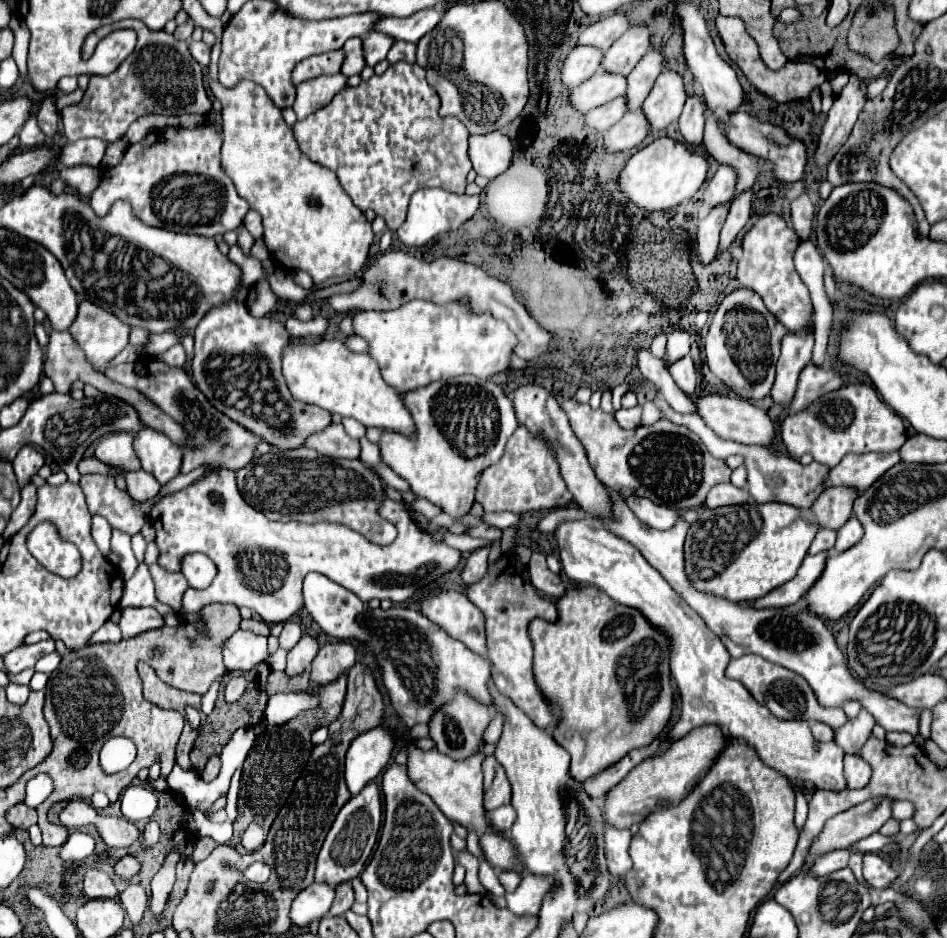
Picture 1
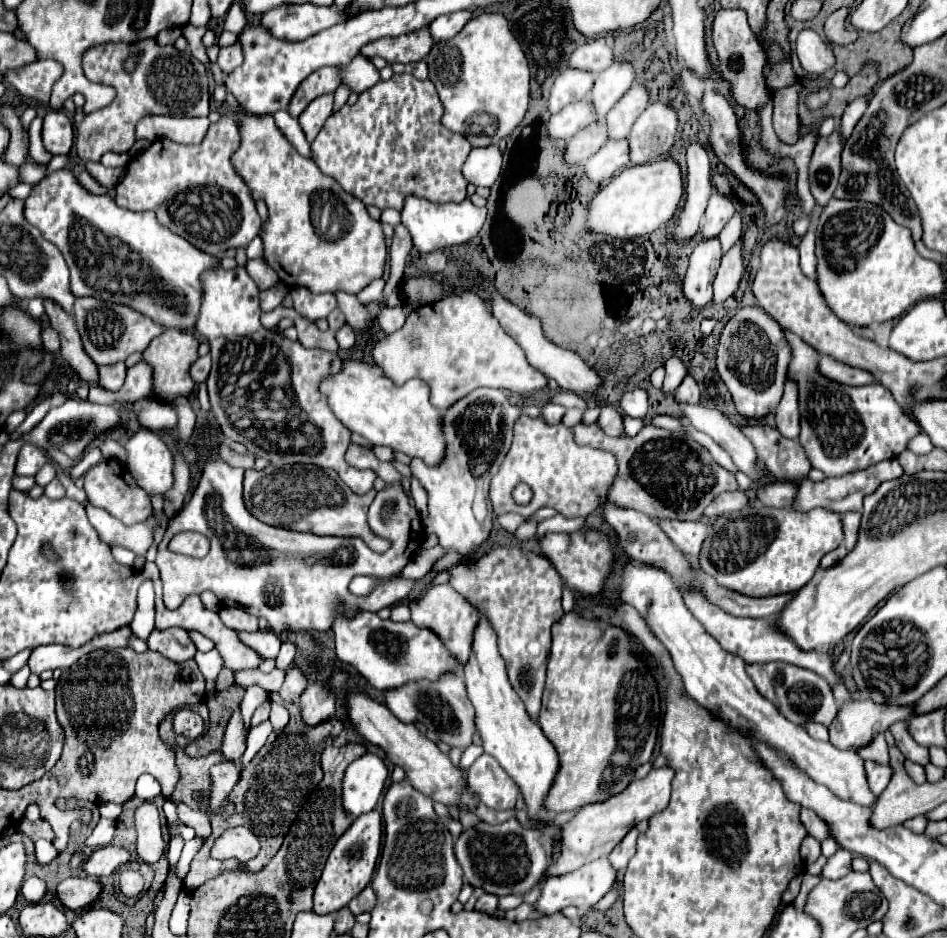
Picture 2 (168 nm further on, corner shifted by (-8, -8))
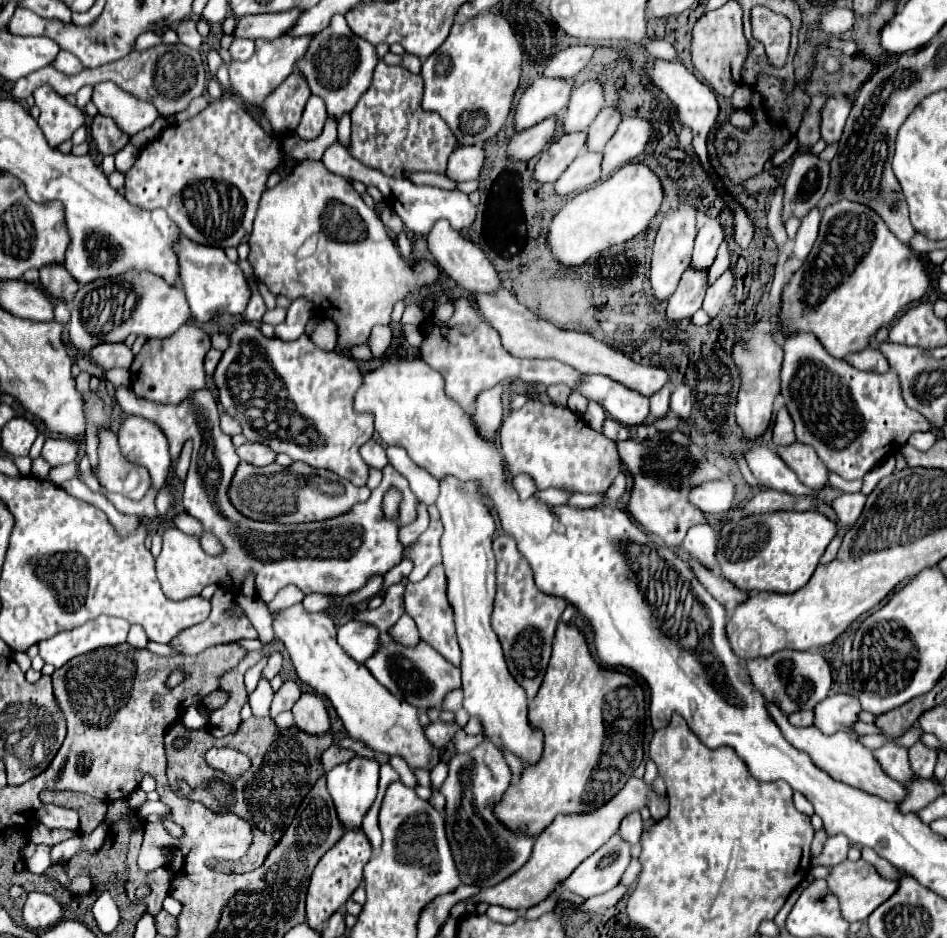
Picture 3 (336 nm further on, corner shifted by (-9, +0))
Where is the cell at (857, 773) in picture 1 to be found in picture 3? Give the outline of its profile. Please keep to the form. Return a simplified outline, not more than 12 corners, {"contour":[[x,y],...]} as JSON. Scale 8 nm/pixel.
{"contour":[[887,744],[873,750],[883,772],[897,782],[915,774],[909,768],[907,748]]}

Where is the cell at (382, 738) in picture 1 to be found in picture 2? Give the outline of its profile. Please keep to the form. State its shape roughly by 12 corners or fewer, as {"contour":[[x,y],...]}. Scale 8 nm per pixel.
{"contour":[[376,754],[354,760],[342,778],[352,818],[374,810],[388,768]]}

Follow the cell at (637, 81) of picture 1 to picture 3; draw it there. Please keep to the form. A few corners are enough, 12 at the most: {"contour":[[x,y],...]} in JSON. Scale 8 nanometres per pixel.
{"contour":[[605,106],[589,126],[587,150],[603,150],[621,122],[617,106]]}

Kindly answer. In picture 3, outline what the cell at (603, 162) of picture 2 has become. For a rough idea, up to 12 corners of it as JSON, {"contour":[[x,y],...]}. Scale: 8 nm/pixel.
{"contour":[[581,152],[555,182],[565,196],[601,178],[603,152]]}

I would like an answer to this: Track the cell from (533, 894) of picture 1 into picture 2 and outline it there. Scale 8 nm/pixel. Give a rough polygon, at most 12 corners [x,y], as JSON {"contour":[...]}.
{"contour":[[608,858],[542,884],[536,910],[590,908],[616,882]]}

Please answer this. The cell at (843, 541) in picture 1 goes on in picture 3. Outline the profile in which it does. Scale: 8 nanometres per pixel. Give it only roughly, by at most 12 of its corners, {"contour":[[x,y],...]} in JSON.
{"contour":[[843,494],[831,506],[839,524],[851,528],[857,522],[865,494]]}

